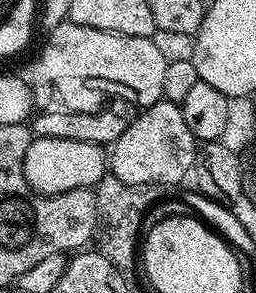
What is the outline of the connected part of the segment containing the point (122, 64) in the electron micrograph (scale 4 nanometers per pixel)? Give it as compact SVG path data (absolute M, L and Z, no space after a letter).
M67 20L46 38L30 77L32 100L40 110L53 109L52 94L63 109L82 112L100 109L100 94L108 94L109 99L120 98L136 108L152 106L163 99L162 83L166 81L169 59L164 58L152 38L102 32Z

